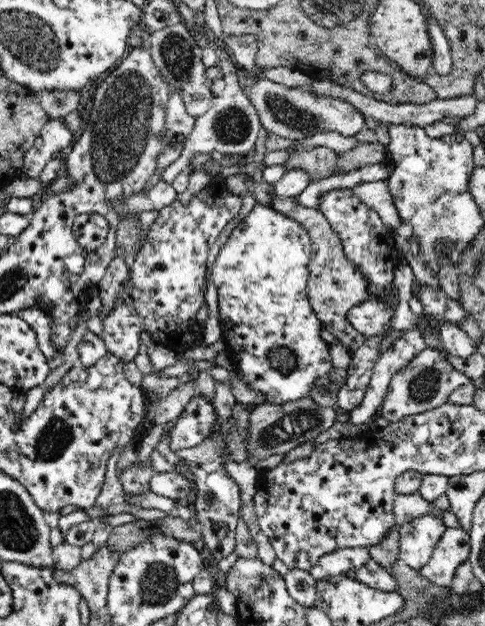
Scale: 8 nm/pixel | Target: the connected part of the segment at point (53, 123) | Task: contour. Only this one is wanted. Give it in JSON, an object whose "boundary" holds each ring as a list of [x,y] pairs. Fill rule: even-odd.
{"boundary":[[[49,120],[46,122],[45,126],[39,131],[34,145],[26,152],[22,173],[28,175],[28,177],[32,179],[40,177],[40,174],[44,171],[45,165],[53,157],[59,156],[59,152],[61,152],[64,147],[70,148],[70,145],[72,145],[72,133],[72,130],[64,126],[62,120]]]}

